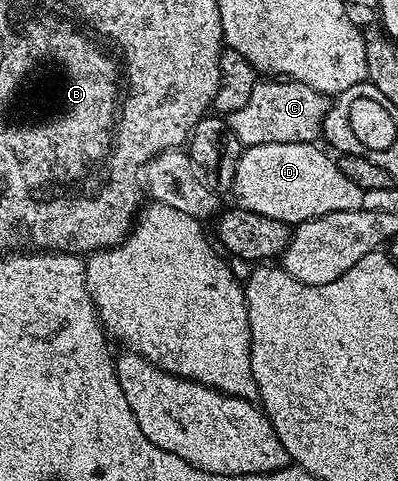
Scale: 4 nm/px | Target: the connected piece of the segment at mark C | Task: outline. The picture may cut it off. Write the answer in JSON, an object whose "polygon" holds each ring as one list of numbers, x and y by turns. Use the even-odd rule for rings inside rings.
{"polygon":[[264,78,250,90,246,106,227,113,226,119,244,146,266,142,311,144,321,139,329,107,329,97,308,85,287,78]]}

